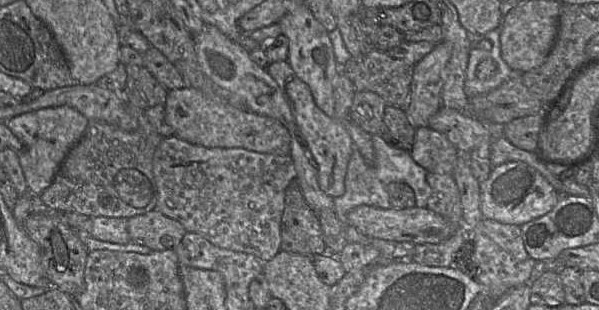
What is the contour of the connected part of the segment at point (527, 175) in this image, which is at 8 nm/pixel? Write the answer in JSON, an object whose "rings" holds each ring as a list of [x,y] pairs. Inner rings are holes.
{"rings":[[[521,161],[492,168],[489,178],[481,184],[481,212],[485,219],[521,226],[550,212],[557,204],[558,192],[539,171]]]}

